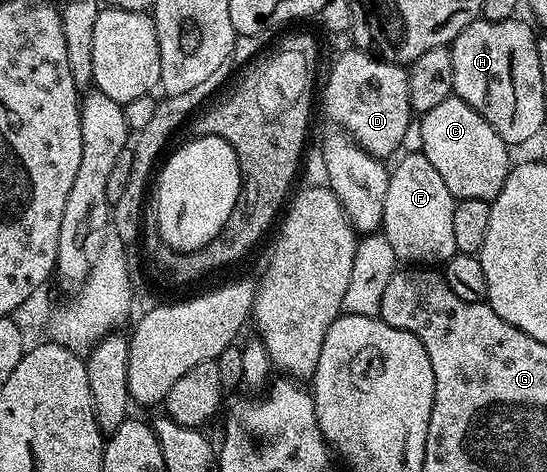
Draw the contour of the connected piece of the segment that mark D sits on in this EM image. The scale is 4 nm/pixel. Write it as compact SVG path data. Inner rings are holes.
M353 50L339 55L330 68L330 77L326 80L326 93L321 93L320 100L326 103L326 112L335 120L335 125L349 132L354 140L366 152L379 158L387 158L402 147L402 139L410 120L412 109L408 88L407 69L401 64L379 58L366 50Z

